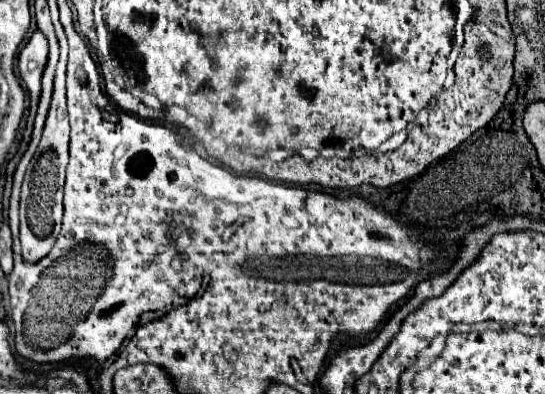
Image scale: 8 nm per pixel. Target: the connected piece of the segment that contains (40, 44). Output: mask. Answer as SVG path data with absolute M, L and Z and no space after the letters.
M35 30L35 34L29 38L29 42L19 54L19 70L21 70L23 82L29 88L31 112L35 112L39 104L41 78L43 78L43 66L47 64L47 54L49 54L49 44L39 30Z

